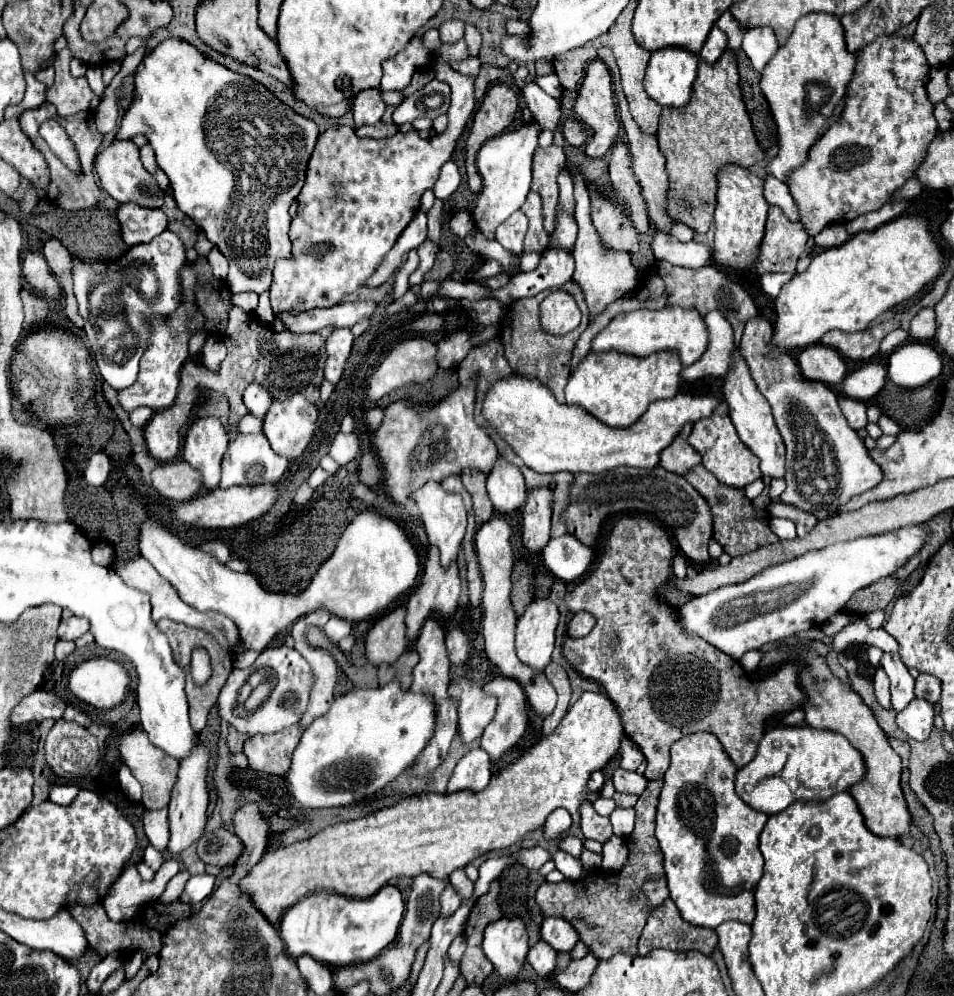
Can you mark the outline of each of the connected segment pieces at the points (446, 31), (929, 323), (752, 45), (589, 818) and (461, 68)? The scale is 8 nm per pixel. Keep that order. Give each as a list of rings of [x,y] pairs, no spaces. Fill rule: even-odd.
[[[450,19],[450,21],[444,21],[440,27],[440,39],[442,43],[454,43],[458,39],[464,37],[464,21],[458,21],[458,19]]]
[[[926,307],[912,319],[910,337],[928,341],[928,339],[934,337],[934,333],[936,333],[936,315],[934,315],[932,307]]]
[[[754,27],[754,29],[748,29],[744,33],[742,51],[748,55],[748,59],[750,59],[750,63],[752,63],[752,67],[756,71],[764,71],[766,63],[778,51],[778,43],[776,43],[774,31],[770,27]]]
[[[582,803],[580,805],[580,815],[582,815],[582,821],[580,821],[580,827],[582,827],[582,833],[588,837],[588,839],[596,839],[600,843],[606,843],[612,839],[612,825],[608,821],[608,817],[600,817],[592,805],[588,803]]]
[[[474,57],[474,59],[464,59],[464,61],[454,61],[454,63],[450,63],[450,67],[462,75],[478,75],[480,61],[478,61],[478,57]]]

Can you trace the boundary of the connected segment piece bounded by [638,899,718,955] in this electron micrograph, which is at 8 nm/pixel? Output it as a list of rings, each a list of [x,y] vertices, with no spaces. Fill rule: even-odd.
[[[666,899],[660,907],[656,907],[638,941],[638,953],[646,955],[652,949],[670,949],[670,951],[700,951],[704,955],[712,955],[718,943],[716,931],[706,927],[696,927],[686,923],[674,901]]]

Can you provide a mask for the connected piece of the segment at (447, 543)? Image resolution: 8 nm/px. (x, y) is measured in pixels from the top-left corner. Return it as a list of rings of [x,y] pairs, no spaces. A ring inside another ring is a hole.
[[[426,483],[422,489],[418,489],[414,495],[418,511],[422,515],[422,523],[426,527],[426,535],[430,545],[438,547],[440,551],[440,563],[442,567],[450,567],[450,563],[456,561],[458,551],[460,551],[460,541],[464,537],[466,529],[466,509],[462,503],[462,497],[458,493],[446,493],[440,483]]]

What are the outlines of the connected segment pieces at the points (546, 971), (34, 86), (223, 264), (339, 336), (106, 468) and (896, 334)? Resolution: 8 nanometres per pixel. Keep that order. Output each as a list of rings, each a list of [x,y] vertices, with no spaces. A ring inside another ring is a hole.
[[[538,941],[538,943],[530,949],[530,953],[528,953],[528,963],[534,967],[534,971],[536,971],[538,975],[544,977],[544,975],[550,975],[550,973],[554,971],[554,967],[556,967],[556,955],[558,955],[558,953],[554,953],[548,943]]]
[[[32,73],[26,74],[26,94],[21,103],[10,106],[6,109],[4,118],[10,119],[21,115],[27,109],[39,107],[46,101],[46,86],[39,82]]]
[[[214,247],[210,253],[208,253],[208,261],[214,269],[214,277],[218,279],[226,279],[226,273],[228,273],[228,259],[220,253],[218,247]]]
[[[334,329],[332,335],[326,339],[326,367],[324,367],[324,377],[332,381],[334,385],[338,383],[344,363],[350,355],[354,335],[350,329]]]
[[[94,453],[90,457],[90,461],[86,463],[86,471],[84,471],[84,479],[88,485],[92,487],[102,487],[112,471],[112,463],[110,457],[106,453]]]
[[[894,329],[892,333],[888,333],[882,343],[880,343],[880,353],[892,353],[896,347],[900,347],[902,343],[908,341],[908,331],[904,329]]]

